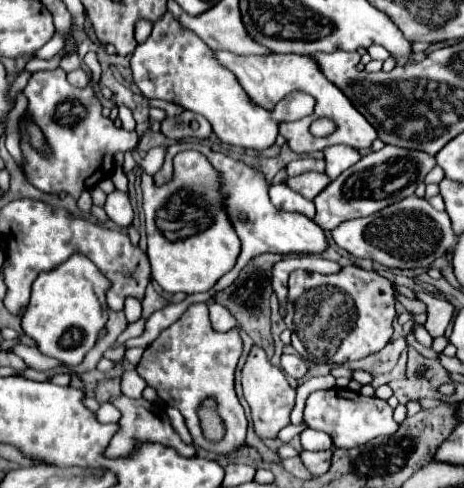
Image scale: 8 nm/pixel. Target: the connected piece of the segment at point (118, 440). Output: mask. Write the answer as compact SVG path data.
M125 395L111 397L109 403L115 405L115 407L121 411L121 419L117 421L119 431L113 435L113 439L109 441L109 445L107 445L105 453L103 453L103 455L107 455L109 459L111 459L111 457L117 459L118 457L128 456L132 451L135 451L137 445L149 443L149 441L161 443L161 445L169 445L169 447L177 449L177 453L183 455L183 457L193 457L193 455L195 455L195 447L181 441L181 437L177 435L177 431L171 427L171 421L169 421L169 417L167 417L167 413L165 413L163 407L159 407L159 405L155 405L155 403L149 403L149 401L145 401L145 399L129 399L129 397L125 397Z

